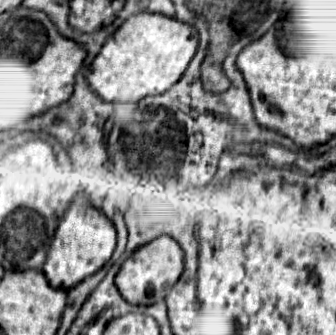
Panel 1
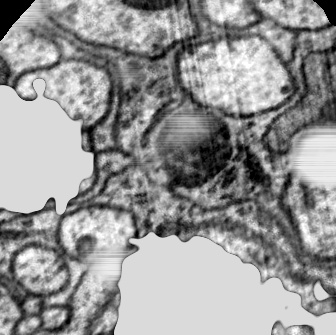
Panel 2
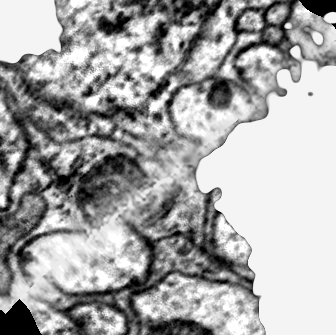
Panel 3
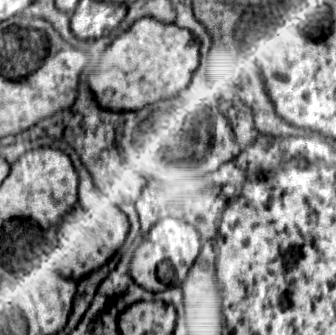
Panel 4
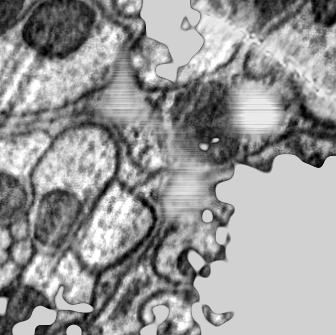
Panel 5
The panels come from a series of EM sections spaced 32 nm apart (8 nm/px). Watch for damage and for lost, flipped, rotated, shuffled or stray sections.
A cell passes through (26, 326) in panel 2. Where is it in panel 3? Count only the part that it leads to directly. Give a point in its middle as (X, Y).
(276, 14)

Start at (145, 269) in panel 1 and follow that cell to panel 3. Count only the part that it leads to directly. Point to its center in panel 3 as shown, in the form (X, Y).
(211, 108)

